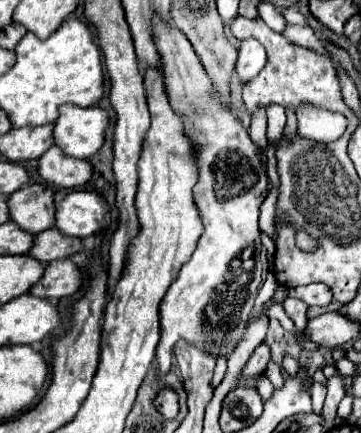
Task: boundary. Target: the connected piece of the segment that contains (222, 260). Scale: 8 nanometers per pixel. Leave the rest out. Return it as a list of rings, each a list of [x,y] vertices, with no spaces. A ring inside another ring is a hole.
[[[153,17],[153,33],[155,33],[155,45],[161,53],[161,61],[165,65],[165,85],[167,93],[171,97],[171,107],[175,113],[183,117],[185,135],[191,139],[195,147],[195,159],[197,159],[197,171],[199,181],[193,187],[193,201],[199,211],[199,217],[203,221],[203,233],[197,241],[197,247],[191,255],[191,259],[181,267],[179,277],[165,293],[161,305],[159,305],[159,323],[161,323],[161,339],[157,345],[157,369],[159,377],[169,373],[171,359],[173,359],[173,347],[179,339],[185,339],[189,345],[195,345],[209,353],[211,357],[229,357],[239,341],[245,335],[245,329],[249,325],[249,315],[255,303],[255,297],[261,289],[261,261],[259,253],[243,253],[249,245],[259,245],[259,207],[265,201],[267,195],[267,173],[257,157],[257,147],[249,139],[249,133],[245,127],[237,121],[233,113],[223,109],[221,101],[213,93],[213,85],[193,51],[187,37],[173,25],[163,23],[161,19]]]

